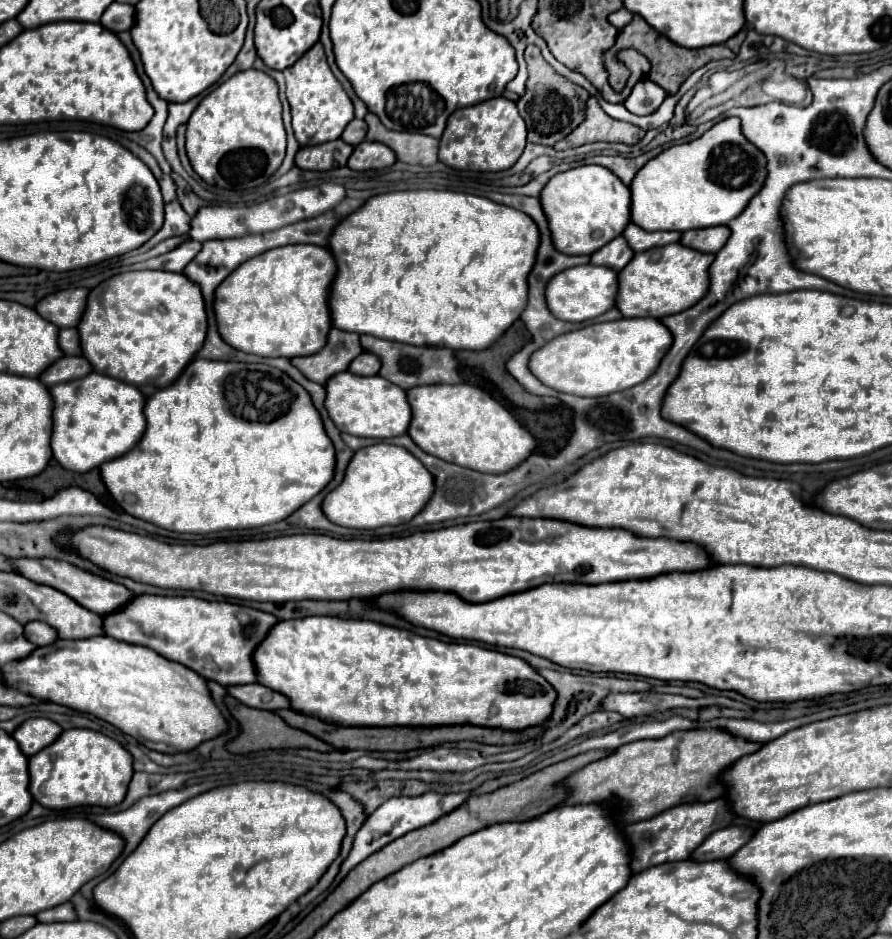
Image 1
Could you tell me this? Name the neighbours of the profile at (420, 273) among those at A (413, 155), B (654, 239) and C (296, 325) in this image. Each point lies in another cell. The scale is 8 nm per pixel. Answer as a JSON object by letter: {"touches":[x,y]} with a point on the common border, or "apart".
{"A":"apart","B":"apart","C":{"touches":[330,285]}}

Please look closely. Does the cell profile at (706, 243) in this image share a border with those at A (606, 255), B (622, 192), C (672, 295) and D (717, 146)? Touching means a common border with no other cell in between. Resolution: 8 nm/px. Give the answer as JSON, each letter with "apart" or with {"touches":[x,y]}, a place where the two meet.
{"A":"apart","B":"apart","C":{"touches":[695,249]},"D":{"touches":[703,227]}}

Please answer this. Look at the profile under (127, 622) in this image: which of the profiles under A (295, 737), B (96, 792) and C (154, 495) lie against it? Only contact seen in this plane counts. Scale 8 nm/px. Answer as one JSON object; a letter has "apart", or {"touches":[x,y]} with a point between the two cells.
{"A":"apart","B":"apart","C":"apart"}

